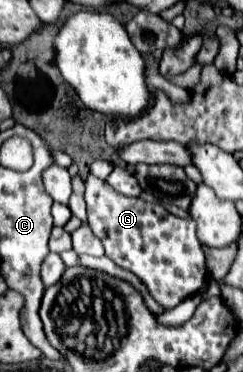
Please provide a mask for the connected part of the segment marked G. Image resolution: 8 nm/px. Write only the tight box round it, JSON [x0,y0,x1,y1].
[85,173,209,309]

